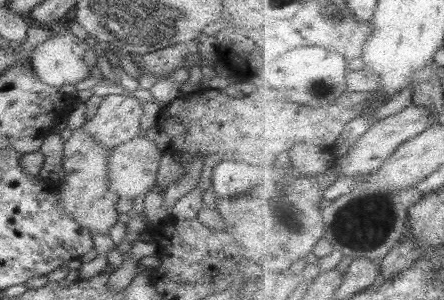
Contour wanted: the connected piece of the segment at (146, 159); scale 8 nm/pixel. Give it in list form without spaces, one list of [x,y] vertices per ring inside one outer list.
[[[135,136],[133,139],[115,146],[109,154],[109,191],[113,191],[117,197],[123,199],[135,199],[147,189],[155,188],[157,181],[157,171],[162,156],[161,150],[157,148],[154,141],[146,136]]]

